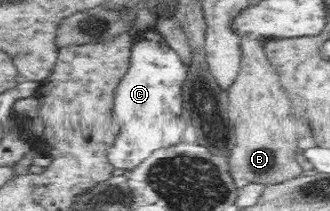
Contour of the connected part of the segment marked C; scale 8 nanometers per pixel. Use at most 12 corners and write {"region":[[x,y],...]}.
{"region":[[157,30],[133,41],[106,162],[181,141],[186,68]]}

